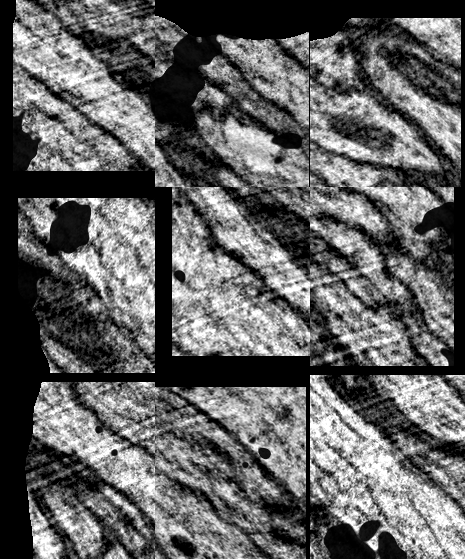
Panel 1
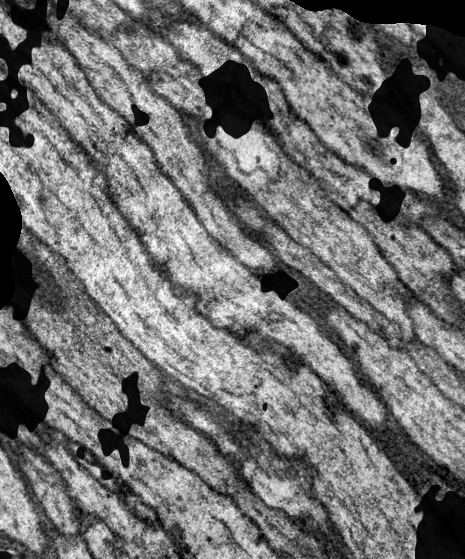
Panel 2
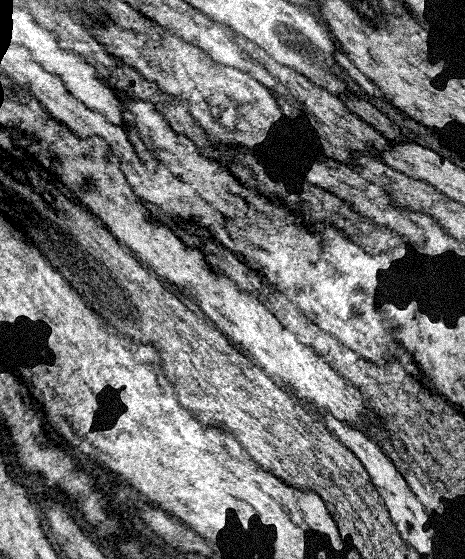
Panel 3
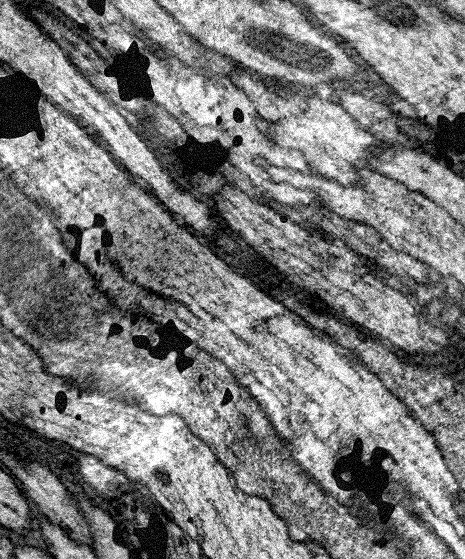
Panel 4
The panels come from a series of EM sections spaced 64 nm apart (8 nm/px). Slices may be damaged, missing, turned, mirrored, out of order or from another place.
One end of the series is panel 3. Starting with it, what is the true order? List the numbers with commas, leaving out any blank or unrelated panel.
3, 4, 1, 2

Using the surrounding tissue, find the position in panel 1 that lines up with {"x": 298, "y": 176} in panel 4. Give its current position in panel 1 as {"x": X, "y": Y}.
{"x": 350, "y": 221}

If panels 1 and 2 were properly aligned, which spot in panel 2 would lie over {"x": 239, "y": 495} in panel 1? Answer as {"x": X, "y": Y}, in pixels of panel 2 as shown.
{"x": 228, "y": 462}

